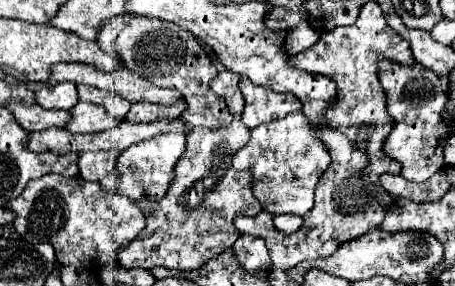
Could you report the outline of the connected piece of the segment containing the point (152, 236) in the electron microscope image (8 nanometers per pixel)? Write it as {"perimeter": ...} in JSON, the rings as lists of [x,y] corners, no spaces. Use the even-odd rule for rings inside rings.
{"perimeter":[[[221,70],[211,82],[211,88],[217,96],[225,98],[233,120],[227,128],[221,130],[197,128],[187,132],[187,152],[175,168],[175,180],[167,196],[159,202],[137,202],[147,224],[129,246],[121,248],[119,262],[123,268],[201,268],[205,262],[231,248],[233,242],[241,236],[241,232],[235,228],[237,216],[257,216],[261,212],[261,204],[257,198],[253,198],[251,190],[253,174],[249,174],[249,170],[237,172],[231,162],[233,154],[245,146],[245,142],[249,142],[251,132],[241,122],[243,94],[239,90],[239,76],[229,70]]]}

